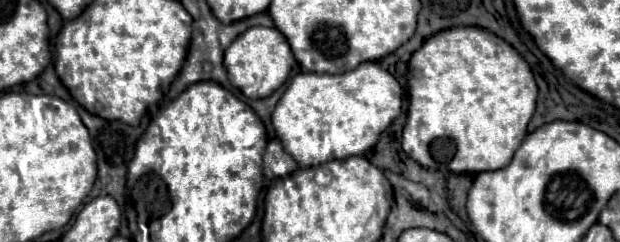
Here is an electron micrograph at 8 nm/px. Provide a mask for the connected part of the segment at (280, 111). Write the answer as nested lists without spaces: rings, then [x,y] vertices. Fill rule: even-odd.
[[[363,62],[355,70],[343,74],[313,74],[313,72],[297,74],[273,110],[273,128],[277,132],[277,138],[281,140],[285,150],[297,160],[297,164],[301,168],[313,168],[329,160],[365,154],[377,144],[381,132],[399,116],[399,112],[401,112],[399,82],[377,62]]]

